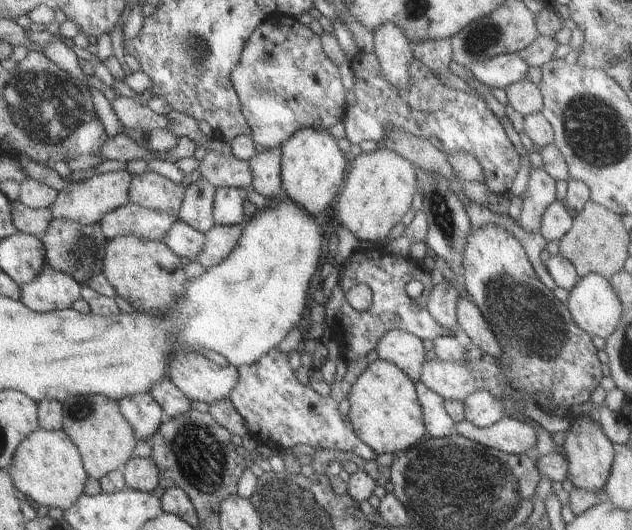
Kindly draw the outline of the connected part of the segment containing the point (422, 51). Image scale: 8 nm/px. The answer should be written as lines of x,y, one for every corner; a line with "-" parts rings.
434,38
412,42
413,59
425,65
430,71
445,71
451,59
451,43
448,38

